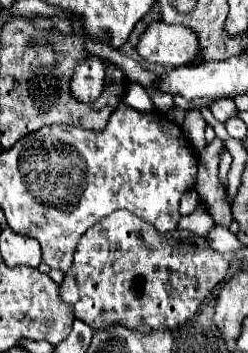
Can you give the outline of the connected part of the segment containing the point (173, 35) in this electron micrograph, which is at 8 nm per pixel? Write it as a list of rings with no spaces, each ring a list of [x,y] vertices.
[[[156,21],[140,37],[138,53],[152,63],[160,63],[164,67],[180,67],[194,61],[198,47],[198,37],[192,29]]]

